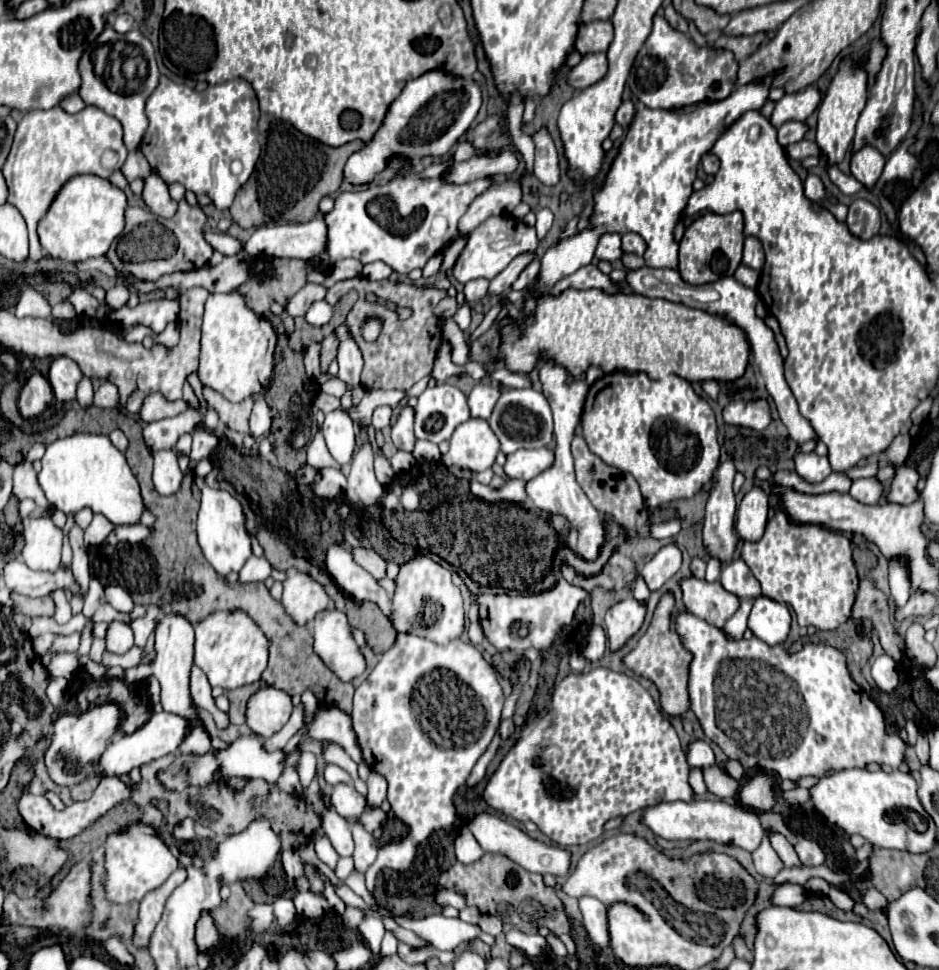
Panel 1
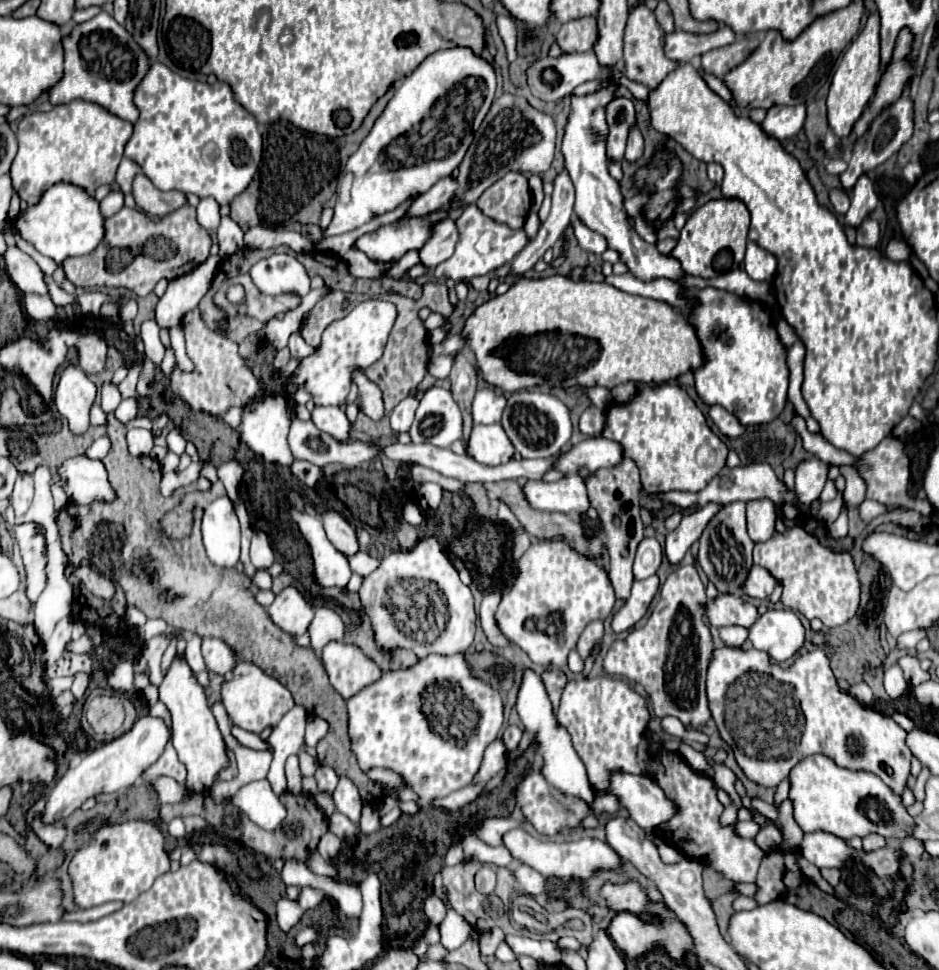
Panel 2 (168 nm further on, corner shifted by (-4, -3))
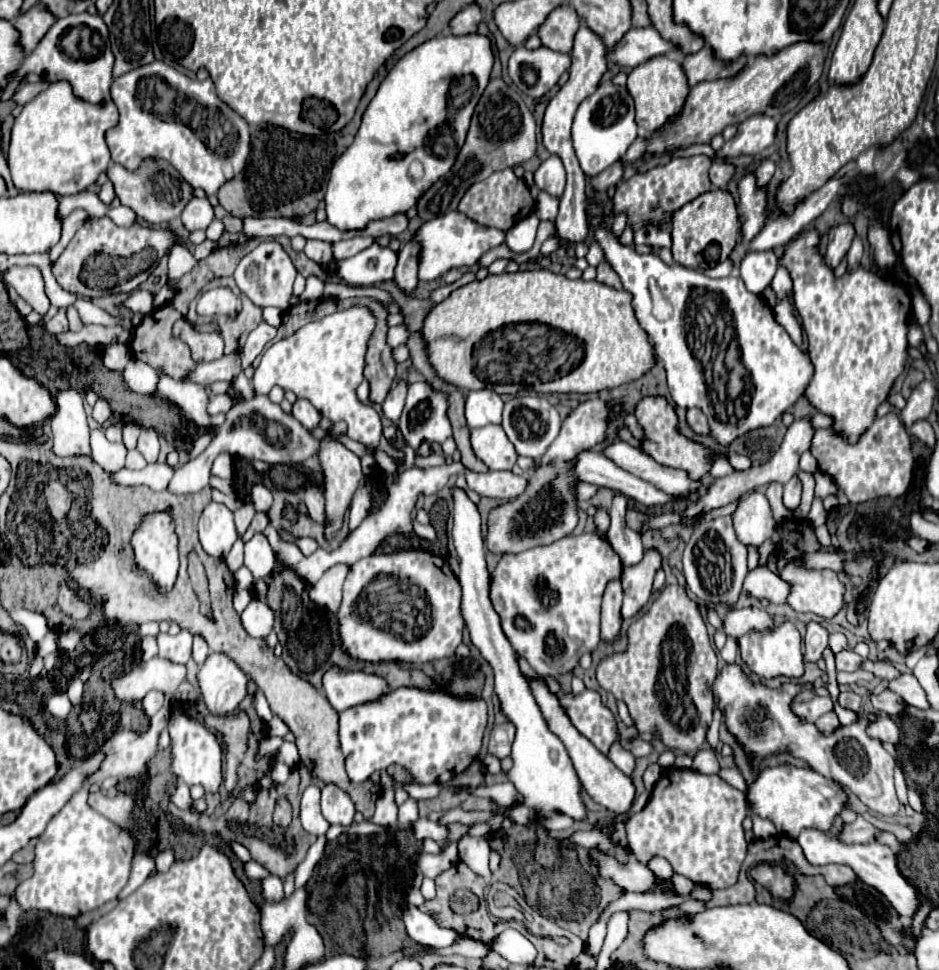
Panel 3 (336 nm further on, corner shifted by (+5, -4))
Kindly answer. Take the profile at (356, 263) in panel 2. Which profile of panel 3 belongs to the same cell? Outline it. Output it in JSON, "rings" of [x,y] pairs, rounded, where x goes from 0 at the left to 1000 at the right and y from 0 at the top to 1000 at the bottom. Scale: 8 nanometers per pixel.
{"rings":[[[397,251],[389,259],[367,269],[361,269],[359,286],[365,288],[370,294],[393,296],[419,288],[421,271],[423,271],[423,263],[414,255],[406,255],[404,251]]]}

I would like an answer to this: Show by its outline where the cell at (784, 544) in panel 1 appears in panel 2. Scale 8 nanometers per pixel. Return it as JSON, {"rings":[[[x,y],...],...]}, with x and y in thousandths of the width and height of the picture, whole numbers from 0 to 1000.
{"rings":[[[843,542],[835,551],[824,551],[818,559],[803,563],[803,581],[816,586],[833,604],[833,623],[850,629],[860,639],[873,637],[878,645],[901,643],[914,629],[916,600],[905,569],[888,569],[860,551],[854,542]]]}

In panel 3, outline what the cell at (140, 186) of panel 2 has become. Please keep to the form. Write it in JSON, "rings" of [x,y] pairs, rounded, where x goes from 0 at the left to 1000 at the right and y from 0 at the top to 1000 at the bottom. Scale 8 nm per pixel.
{"rings":[[[154,164],[154,168],[146,172],[146,176],[135,176],[127,168],[120,168],[114,172],[114,182],[122,193],[122,201],[127,203],[127,207],[140,213],[146,224],[154,226],[157,230],[186,228],[197,211],[206,205],[206,195],[188,180],[182,168],[176,168],[174,164]]]}

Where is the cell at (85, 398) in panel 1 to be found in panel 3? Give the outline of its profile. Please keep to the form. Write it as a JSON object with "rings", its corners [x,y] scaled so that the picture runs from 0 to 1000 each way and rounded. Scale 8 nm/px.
{"rings":[[[110,442],[97,444],[97,463],[99,463],[99,473],[112,486],[125,486],[133,479],[133,469],[135,469],[133,459],[131,457],[116,457],[112,453]]]}

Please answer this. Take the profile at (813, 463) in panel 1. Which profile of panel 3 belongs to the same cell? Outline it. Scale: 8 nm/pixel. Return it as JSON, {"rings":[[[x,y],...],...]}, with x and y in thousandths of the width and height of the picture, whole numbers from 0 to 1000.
{"rings":[[[845,492],[840,498],[836,498],[836,506],[834,506],[834,521],[838,525],[849,525],[853,516],[853,496],[849,492]]]}

